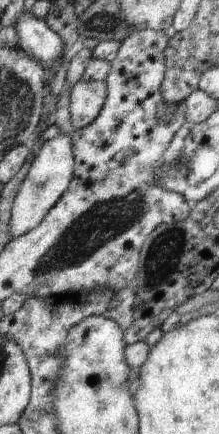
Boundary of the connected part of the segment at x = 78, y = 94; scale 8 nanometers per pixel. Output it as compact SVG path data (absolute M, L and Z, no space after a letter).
M84 80L72 86L70 98L70 119L74 129L91 124L106 102L106 82Z

